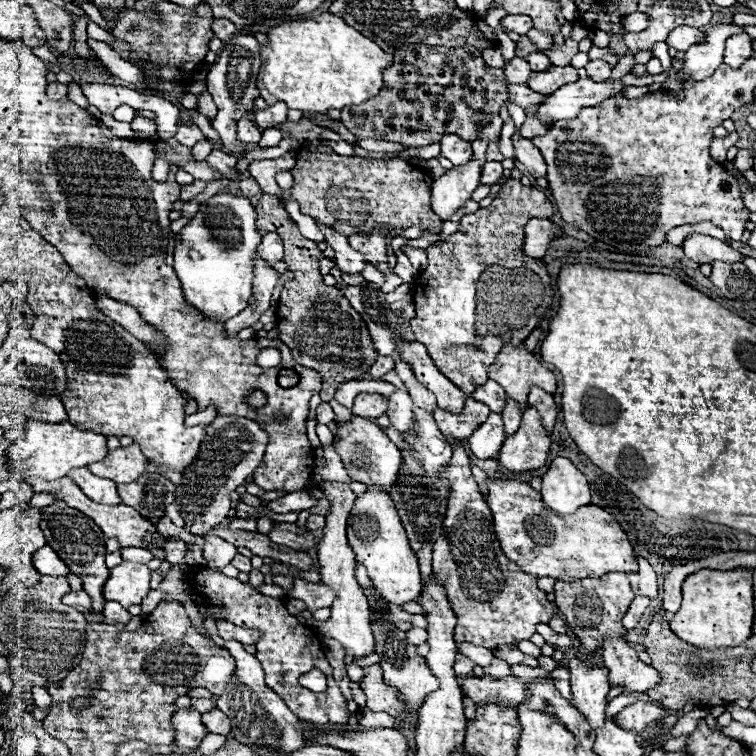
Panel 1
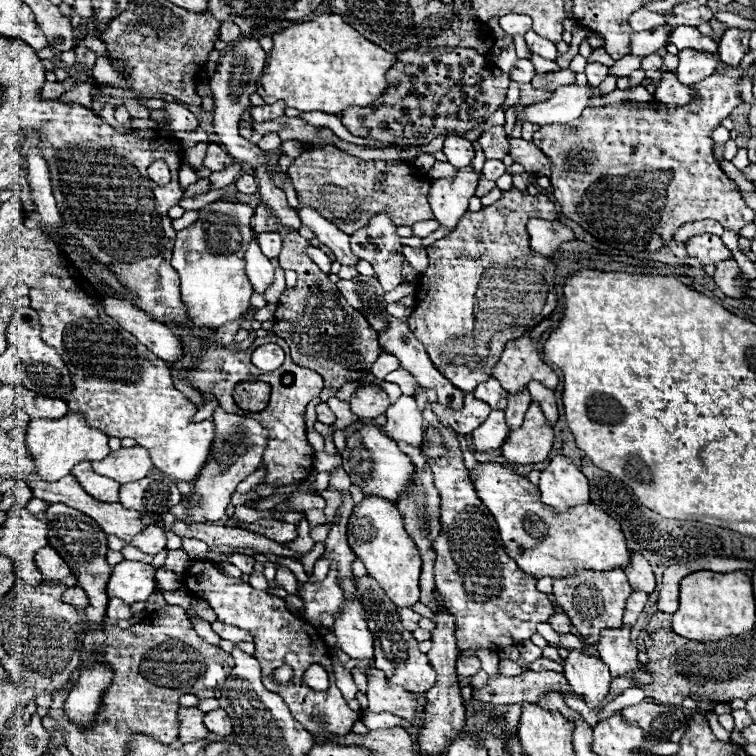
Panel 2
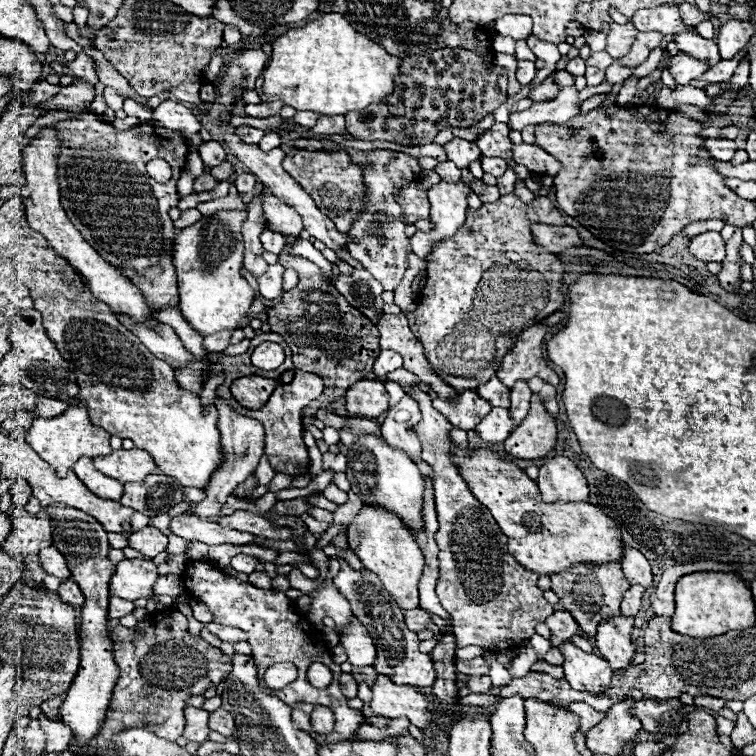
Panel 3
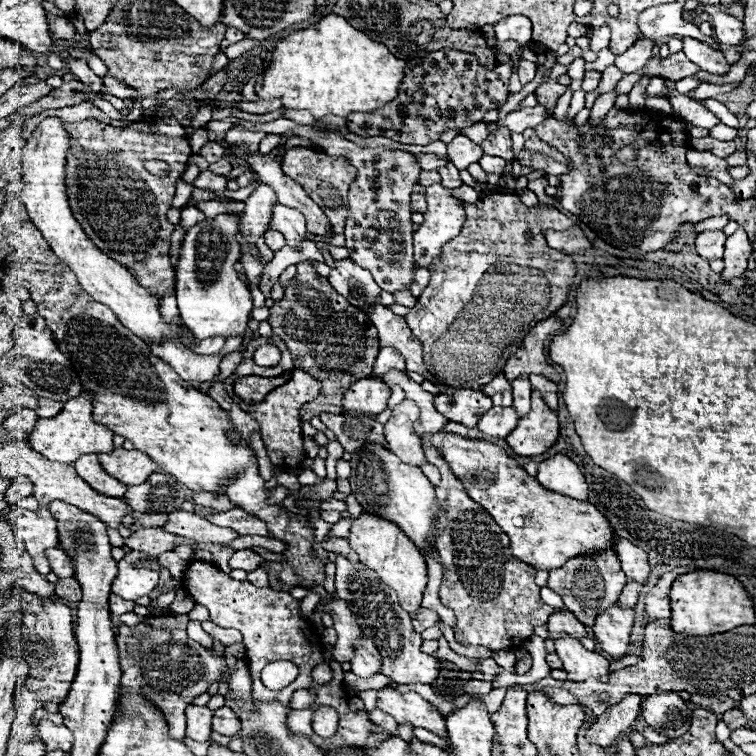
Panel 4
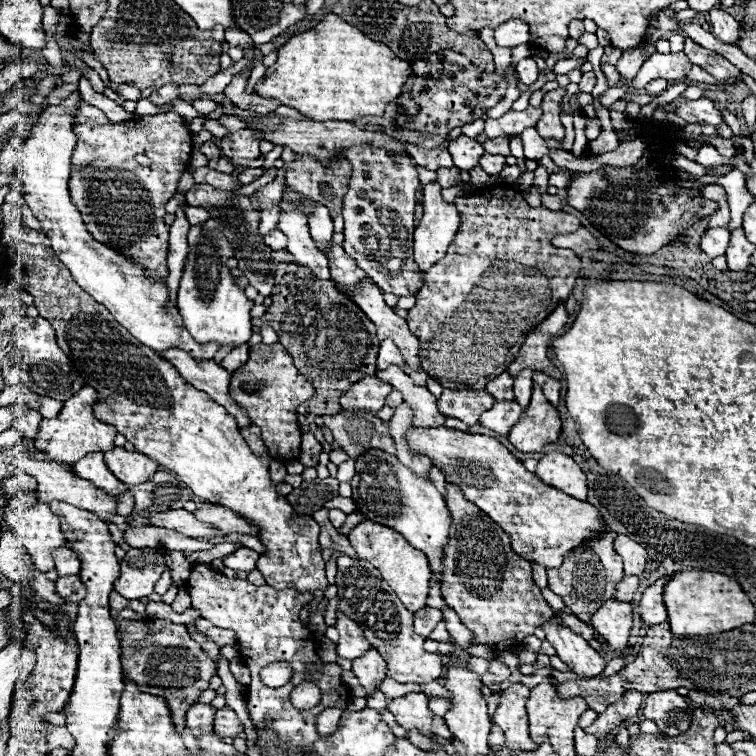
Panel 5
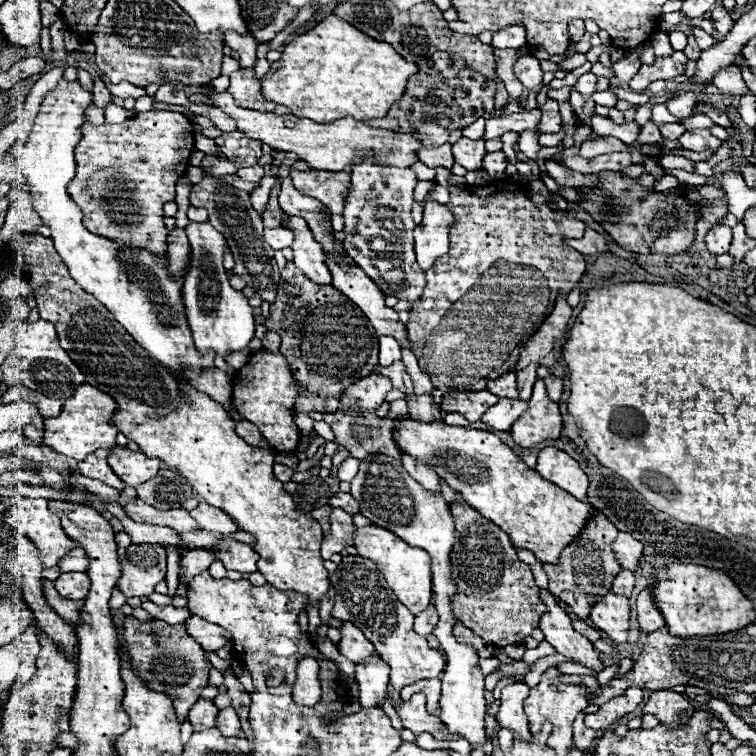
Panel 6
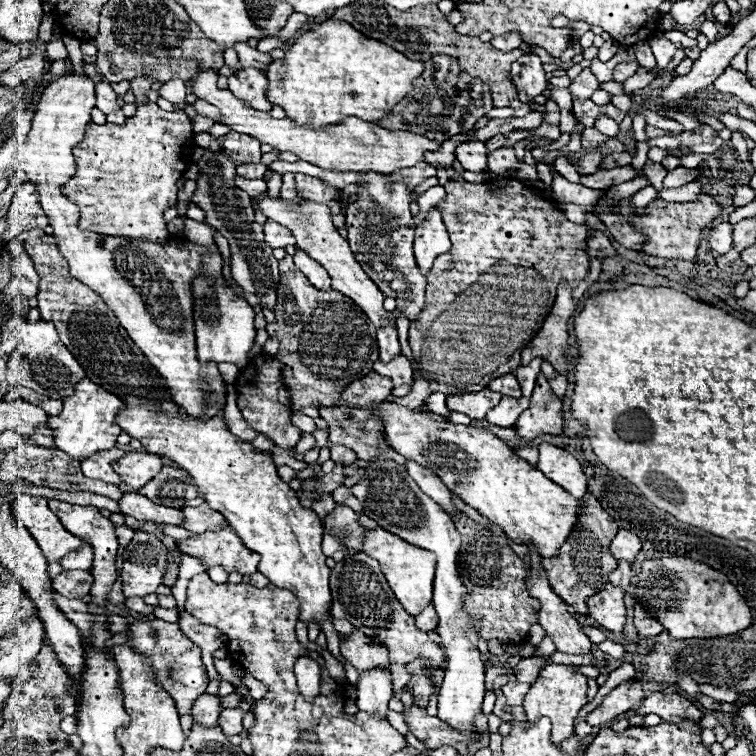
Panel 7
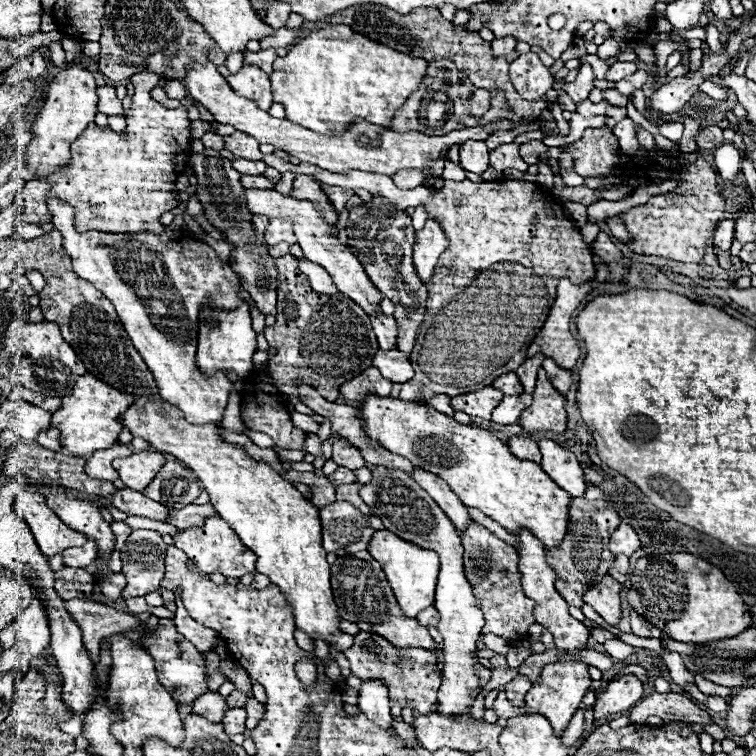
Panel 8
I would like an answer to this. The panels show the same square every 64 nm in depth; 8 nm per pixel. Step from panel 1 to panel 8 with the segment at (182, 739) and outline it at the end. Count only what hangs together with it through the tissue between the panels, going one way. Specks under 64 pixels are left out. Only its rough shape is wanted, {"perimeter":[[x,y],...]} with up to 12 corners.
{"perimeter":[[218,692],[196,698],[192,712],[220,722],[228,710]]}

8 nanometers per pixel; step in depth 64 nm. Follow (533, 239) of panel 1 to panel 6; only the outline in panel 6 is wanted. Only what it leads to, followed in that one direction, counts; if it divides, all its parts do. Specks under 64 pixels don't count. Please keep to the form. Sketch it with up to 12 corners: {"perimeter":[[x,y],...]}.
{"perimeter":[[584,230],[582,238],[564,240],[580,254],[608,252],[598,232]]}

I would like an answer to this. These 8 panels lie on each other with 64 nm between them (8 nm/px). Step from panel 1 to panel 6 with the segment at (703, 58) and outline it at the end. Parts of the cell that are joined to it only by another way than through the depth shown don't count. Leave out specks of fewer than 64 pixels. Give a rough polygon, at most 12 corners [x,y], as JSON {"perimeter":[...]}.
{"perimeter":[[684,52],[644,64],[628,82],[640,92],[654,80],[670,80],[686,72]]}

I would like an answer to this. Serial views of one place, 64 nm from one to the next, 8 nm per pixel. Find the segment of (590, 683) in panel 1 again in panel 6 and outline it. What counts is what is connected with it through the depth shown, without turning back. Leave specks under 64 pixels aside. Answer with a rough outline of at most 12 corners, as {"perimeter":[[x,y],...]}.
{"perimeter":[[548,590],[548,612],[538,628],[556,652],[602,672],[592,642],[572,628],[570,616]]}

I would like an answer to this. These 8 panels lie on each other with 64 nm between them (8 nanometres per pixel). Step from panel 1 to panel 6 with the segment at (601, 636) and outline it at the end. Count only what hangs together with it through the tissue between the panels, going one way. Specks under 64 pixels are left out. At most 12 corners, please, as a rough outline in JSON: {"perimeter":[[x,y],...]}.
{"perimeter":[[596,514],[544,564],[548,590],[588,620],[622,570],[614,524]]}

